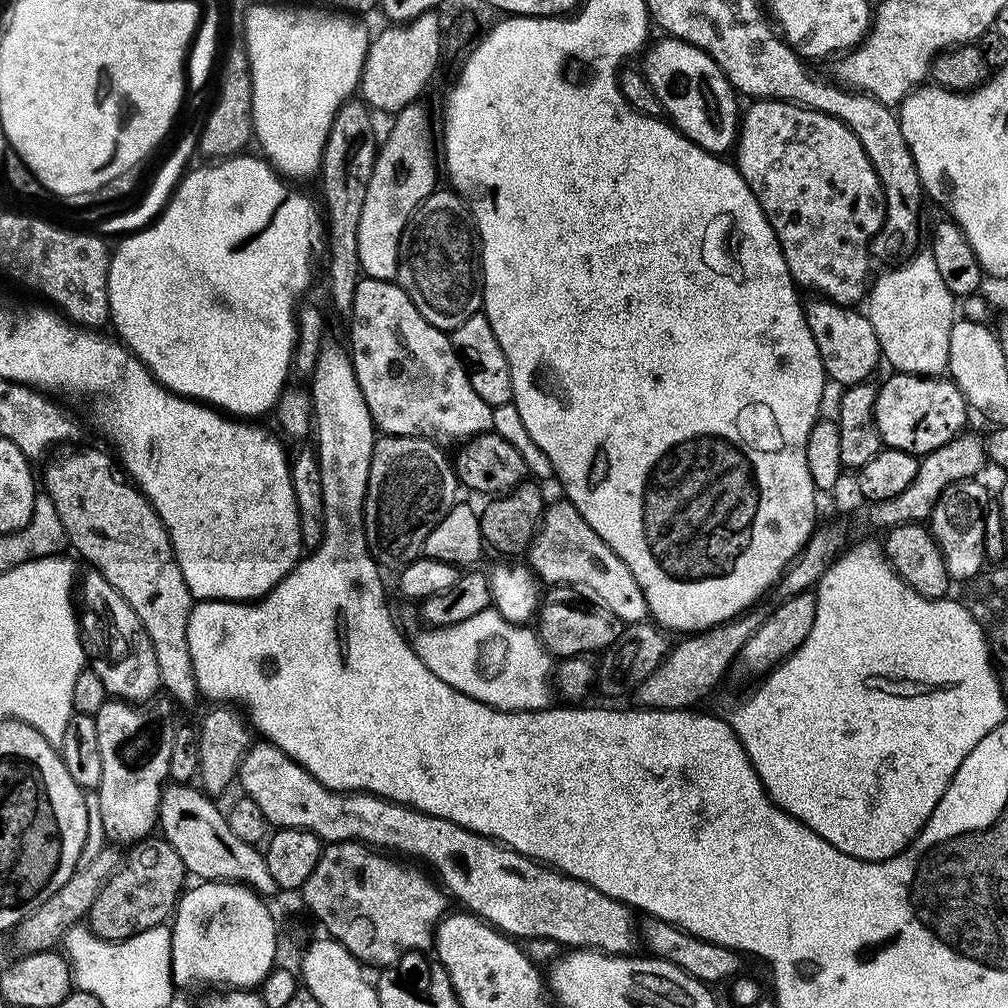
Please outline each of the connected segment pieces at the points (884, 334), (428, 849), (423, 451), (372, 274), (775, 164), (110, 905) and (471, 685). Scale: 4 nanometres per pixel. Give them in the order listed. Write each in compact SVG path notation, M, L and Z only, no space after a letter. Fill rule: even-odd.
M920 250L897 263L889 272L873 279L866 296L866 315L878 334L883 359L893 364L896 372L908 372L912 376L940 376L947 369L950 352L950 332L958 316L958 304L952 292L946 290L946 282L938 274L931 251Z
M253 743L240 763L238 788L239 784L273 829L310 830L322 842L333 844L355 840L373 850L419 862L434 873L443 891L460 903L457 905L513 938L553 939L560 946L569 944L572 950L595 950L610 956L637 951L638 924L633 909L622 901L446 818L383 800L371 792L332 792L278 746Z
M403 434L381 435L376 441L364 499L364 525L368 549L381 565L403 566L420 559L430 530L458 503L456 469L436 444Z
M413 103L408 108L395 113L392 129L388 137L383 137L379 145L374 174L370 174L370 186L366 190L366 202L362 205L362 219L358 221L358 262L360 271L370 280L395 281L398 270L398 254L400 239L406 230L408 220L431 192L437 191L436 168L438 172L438 148L432 145L432 132L428 129L428 116L419 108L419 103Z
M758 100L749 105L749 108L743 109L740 131L734 145L734 153L736 152L734 167L742 174L746 186L750 186L754 198L758 198L758 206L762 206L770 226L778 238L780 249L786 258L786 266L792 275L792 281L801 289L809 288L812 294L825 300L831 300L833 304L859 305L859 300L861 303L865 299L866 289L870 284L868 260L870 261L872 238L880 233L880 228L884 225L884 191L866 150L862 150L862 142L858 142L856 135L838 118L813 108L805 108L803 104L789 104L786 100Z
M162 838L137 843L129 852L132 853L129 856L127 853L122 867L102 886L98 898L94 898L94 906L88 911L87 919L90 921L92 933L103 940L125 940L142 930L150 930L165 923L175 913L176 903L186 888L186 883L184 884L186 873L182 858L178 858L178 850L174 850L174 846L170 846Z
M489 610L474 614L474 618L466 618L466 622L458 622L454 626L425 627L423 631L417 634L416 640L414 636L418 658L422 658L422 662L426 662L426 670L430 670L430 674L438 674L446 686L454 686L454 690L486 706L507 712L536 712L539 708L549 707L551 700L548 699L554 696L554 660L545 652L543 642L531 627L511 624L499 612Z

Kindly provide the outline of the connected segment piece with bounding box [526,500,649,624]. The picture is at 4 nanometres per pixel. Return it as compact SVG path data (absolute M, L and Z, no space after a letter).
M561 500L561 502L556 502L553 505L551 503L545 509L540 531L532 540L526 556L527 559L530 558L529 567L543 583L550 586L575 586L578 588L584 586L598 596L597 601L603 607L614 613L625 624L643 623L649 617L644 591L630 573L630 568L614 554L614 550L611 550L610 546L602 541L602 538L594 533L590 524L578 514L576 508L567 500Z

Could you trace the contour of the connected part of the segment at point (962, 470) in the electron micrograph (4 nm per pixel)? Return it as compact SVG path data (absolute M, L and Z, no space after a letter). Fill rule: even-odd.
M961 434L946 446L938 446L938 450L926 453L920 460L918 474L914 474L914 482L898 494L898 498L886 498L886 502L871 502L868 507L868 520L876 528L887 530L903 524L918 524L927 521L932 515L932 507L936 499L950 486L959 480L970 480L979 477L980 471L986 468L986 444L976 436Z

